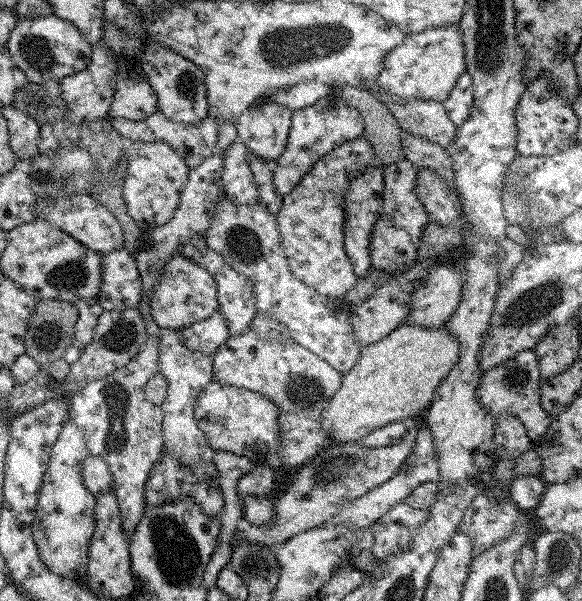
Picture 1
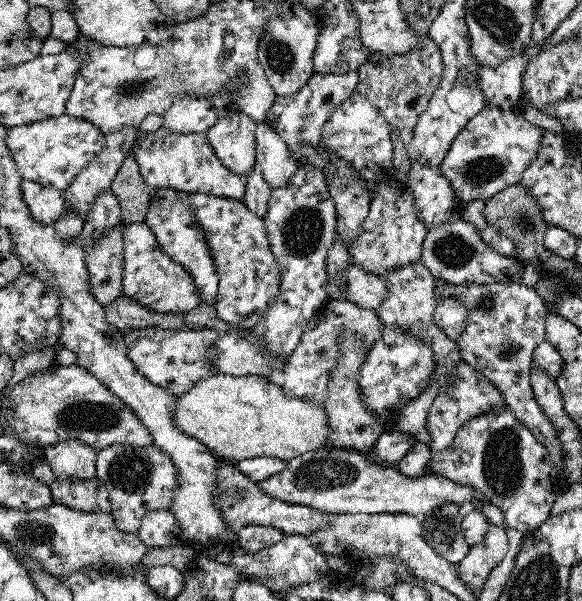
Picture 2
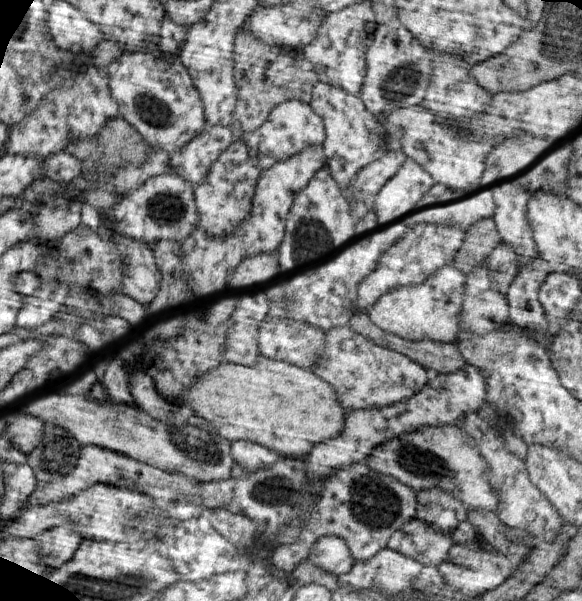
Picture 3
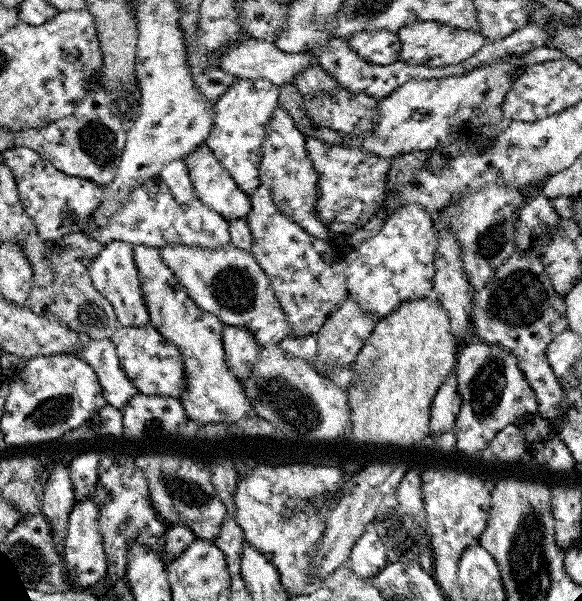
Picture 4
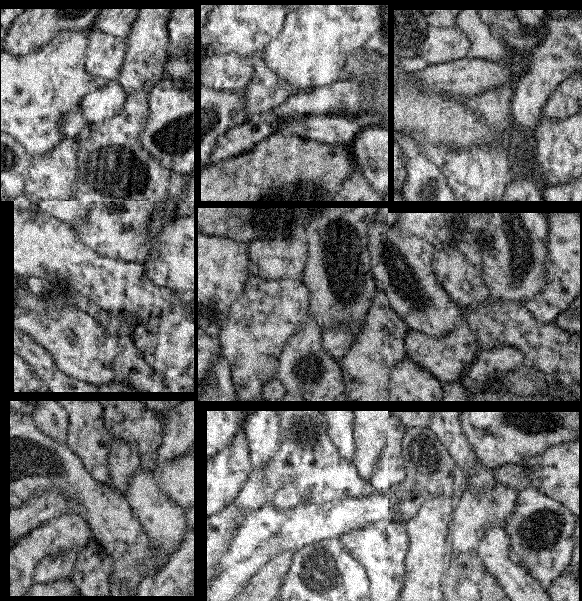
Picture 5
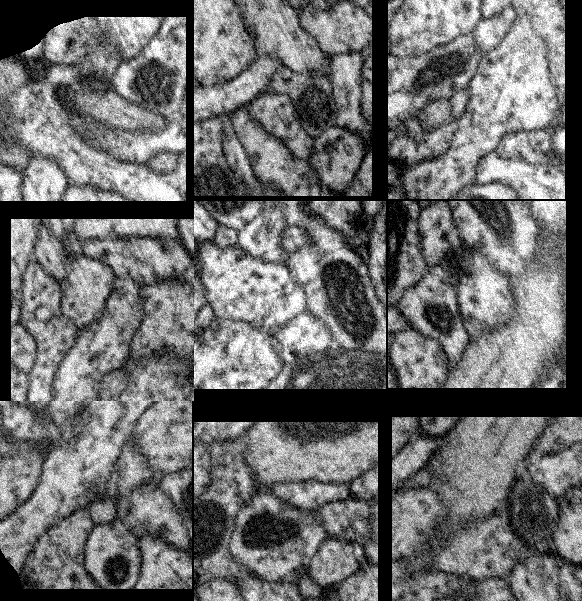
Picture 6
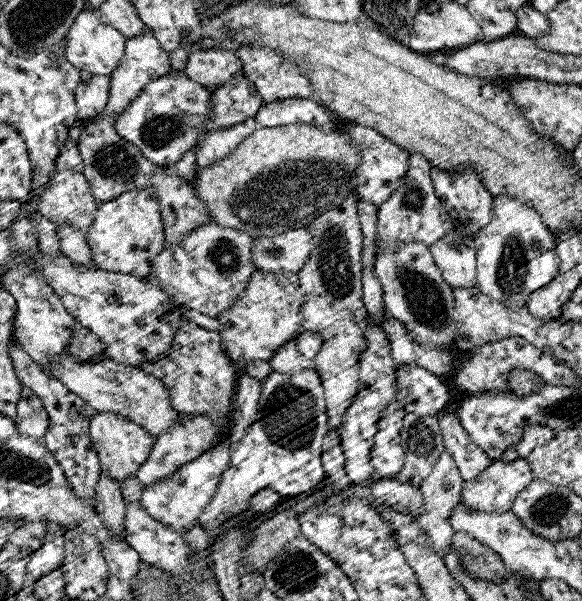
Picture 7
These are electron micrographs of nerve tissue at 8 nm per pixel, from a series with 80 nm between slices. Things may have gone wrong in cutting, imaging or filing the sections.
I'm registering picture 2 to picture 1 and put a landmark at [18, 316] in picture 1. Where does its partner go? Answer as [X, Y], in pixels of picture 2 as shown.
[540, 188]

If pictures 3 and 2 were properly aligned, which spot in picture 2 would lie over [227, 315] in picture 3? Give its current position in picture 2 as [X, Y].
[329, 351]

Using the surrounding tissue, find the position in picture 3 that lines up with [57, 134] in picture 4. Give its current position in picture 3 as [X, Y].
[404, 38]

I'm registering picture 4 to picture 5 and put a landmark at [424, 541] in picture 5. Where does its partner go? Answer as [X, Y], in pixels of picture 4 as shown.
[34, 245]

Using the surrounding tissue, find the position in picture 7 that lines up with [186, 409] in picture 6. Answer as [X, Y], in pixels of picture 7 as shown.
[141, 249]

